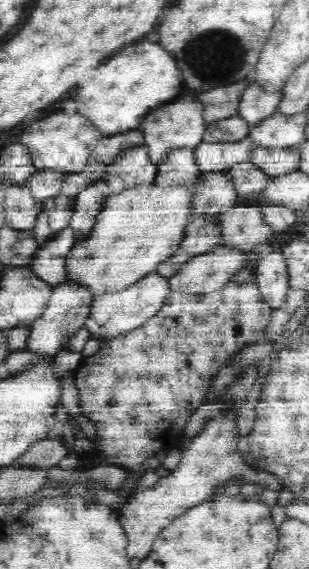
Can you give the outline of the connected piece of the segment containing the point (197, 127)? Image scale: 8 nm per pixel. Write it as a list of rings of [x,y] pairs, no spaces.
[[[185,91],[154,112],[151,111],[146,116],[146,120],[141,121],[140,129],[144,133],[145,144],[150,153],[149,157],[155,163],[160,164],[174,147],[182,145],[196,147],[202,143],[207,125],[208,123],[203,117],[203,104],[198,101],[194,94]]]

